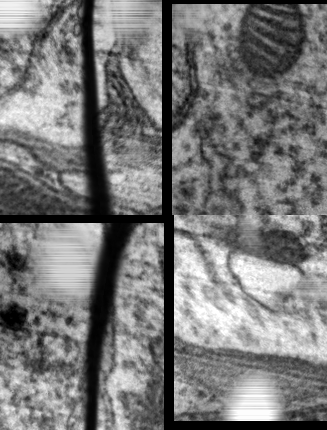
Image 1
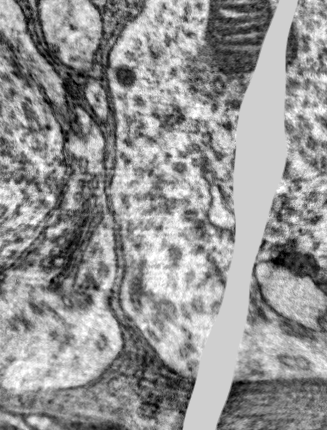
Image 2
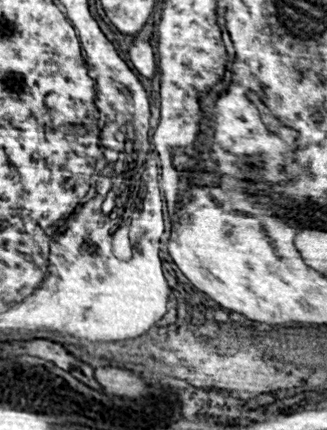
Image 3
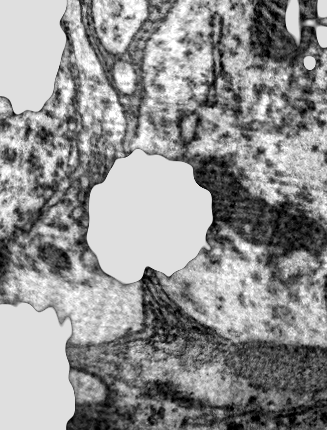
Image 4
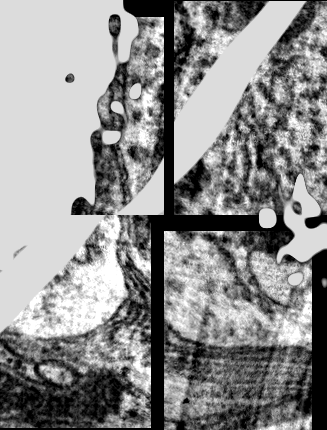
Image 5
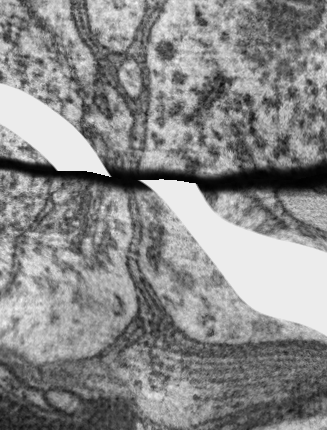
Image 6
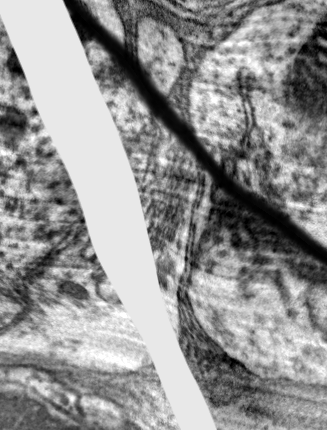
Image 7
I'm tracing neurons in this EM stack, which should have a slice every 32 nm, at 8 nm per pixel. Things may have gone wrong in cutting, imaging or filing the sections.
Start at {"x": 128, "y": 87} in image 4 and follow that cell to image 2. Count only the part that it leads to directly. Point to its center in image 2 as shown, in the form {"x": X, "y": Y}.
{"x": 96, "y": 94}

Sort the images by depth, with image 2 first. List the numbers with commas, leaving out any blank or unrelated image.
2, 6, 5, 1, 3, 7, 4

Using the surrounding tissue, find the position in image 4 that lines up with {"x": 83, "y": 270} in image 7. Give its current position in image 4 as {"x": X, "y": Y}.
{"x": 70, "y": 234}

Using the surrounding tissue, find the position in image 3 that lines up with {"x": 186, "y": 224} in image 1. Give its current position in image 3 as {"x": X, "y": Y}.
{"x": 250, "y": 206}

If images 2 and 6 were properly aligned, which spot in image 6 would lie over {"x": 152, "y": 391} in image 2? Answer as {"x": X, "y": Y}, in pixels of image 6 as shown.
{"x": 163, "y": 359}

